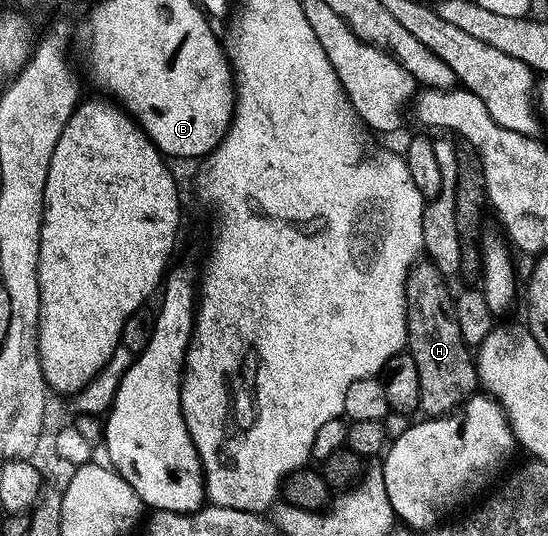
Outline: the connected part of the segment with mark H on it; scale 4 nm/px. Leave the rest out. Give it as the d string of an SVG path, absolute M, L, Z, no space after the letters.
M416 263L407 276L407 347L406 351L417 362L417 382L421 382L421 398L418 411L424 417L450 416L462 405L463 401L476 391L479 384L479 370L472 349L461 338L461 326L457 326L455 296L443 285L444 273L436 264Z

